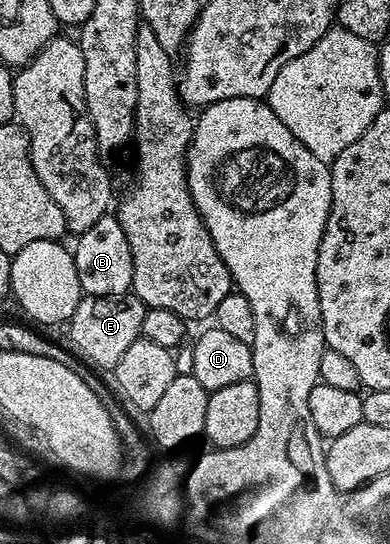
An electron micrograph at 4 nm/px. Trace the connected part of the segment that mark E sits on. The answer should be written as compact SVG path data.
M134 294L125 296L88 296L73 310L69 321L71 328L70 347L82 357L88 365L96 369L113 370L121 362L121 354L133 346L133 342L143 335L143 323L148 307L142 304Z

